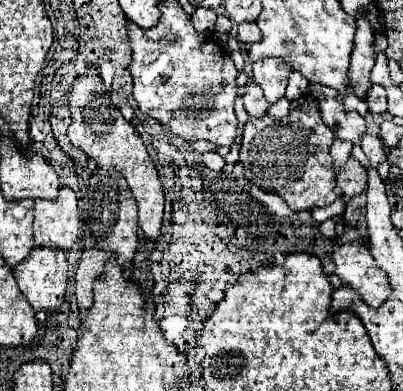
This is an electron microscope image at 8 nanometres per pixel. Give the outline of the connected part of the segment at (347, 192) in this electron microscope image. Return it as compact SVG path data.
M348 159L336 175L336 187L344 197L354 197L366 191L366 169L356 161Z

